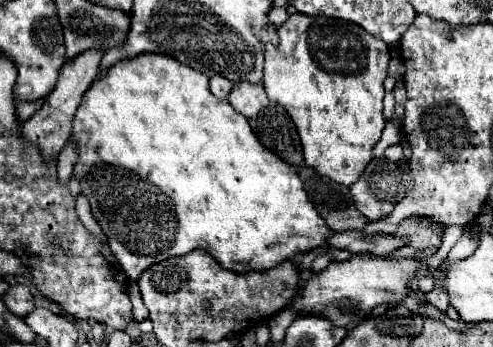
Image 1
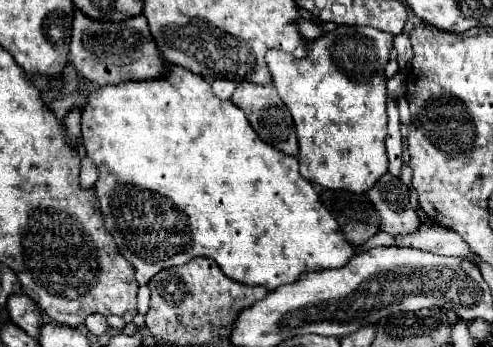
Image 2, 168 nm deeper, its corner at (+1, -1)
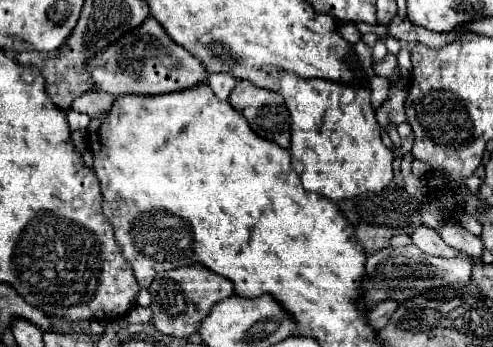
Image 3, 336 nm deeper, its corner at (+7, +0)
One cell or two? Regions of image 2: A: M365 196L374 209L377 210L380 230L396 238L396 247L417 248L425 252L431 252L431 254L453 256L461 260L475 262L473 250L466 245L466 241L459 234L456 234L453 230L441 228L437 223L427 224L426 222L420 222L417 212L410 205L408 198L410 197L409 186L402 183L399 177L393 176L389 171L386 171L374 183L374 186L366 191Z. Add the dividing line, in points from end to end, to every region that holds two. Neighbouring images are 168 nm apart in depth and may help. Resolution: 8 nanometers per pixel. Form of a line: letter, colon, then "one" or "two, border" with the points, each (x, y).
A: two, border (421, 223), (410, 233), (394, 236)

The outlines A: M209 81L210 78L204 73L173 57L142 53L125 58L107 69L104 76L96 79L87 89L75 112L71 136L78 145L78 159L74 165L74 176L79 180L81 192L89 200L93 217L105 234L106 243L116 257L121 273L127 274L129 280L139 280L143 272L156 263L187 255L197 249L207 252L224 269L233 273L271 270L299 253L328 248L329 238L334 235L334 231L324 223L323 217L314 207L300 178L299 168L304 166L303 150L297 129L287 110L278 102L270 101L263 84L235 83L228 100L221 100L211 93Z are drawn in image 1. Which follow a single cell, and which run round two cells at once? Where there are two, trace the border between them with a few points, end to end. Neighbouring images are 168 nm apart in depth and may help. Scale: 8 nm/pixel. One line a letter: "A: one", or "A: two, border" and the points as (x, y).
A: two, border (228, 100), (245, 117), (252, 132), (269, 150), (298, 169)

